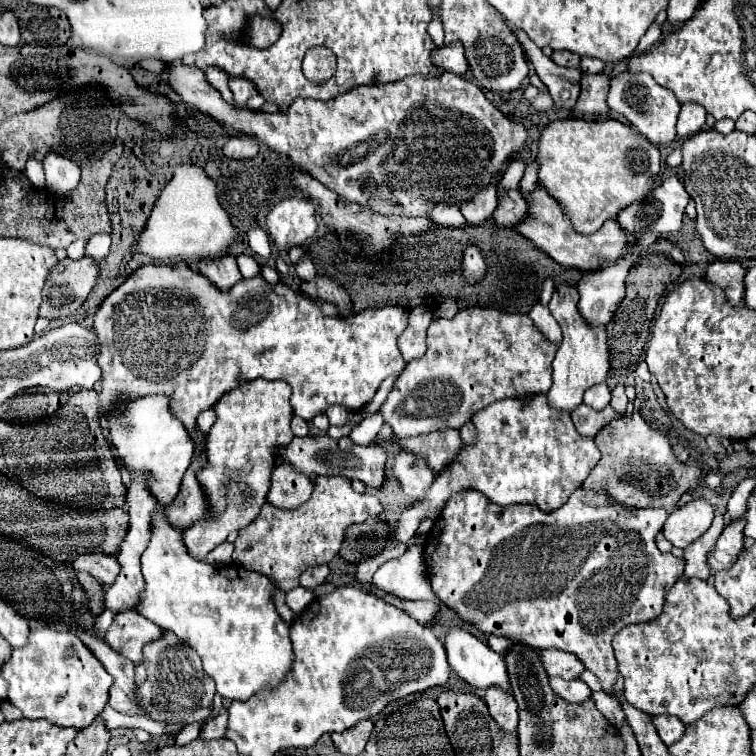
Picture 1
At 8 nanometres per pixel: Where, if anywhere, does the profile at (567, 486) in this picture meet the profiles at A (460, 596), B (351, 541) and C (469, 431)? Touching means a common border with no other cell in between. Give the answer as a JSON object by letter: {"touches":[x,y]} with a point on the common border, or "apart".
{"A":{"touches":[501,504]},"B":{"touches":[394,533]},"C":{"touches":[476,434]}}

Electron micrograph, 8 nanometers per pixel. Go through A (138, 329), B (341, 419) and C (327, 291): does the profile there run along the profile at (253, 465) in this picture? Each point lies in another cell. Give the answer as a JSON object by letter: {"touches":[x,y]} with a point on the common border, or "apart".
{"A":{"touches":[262,378]},"B":"apart","C":"apart"}

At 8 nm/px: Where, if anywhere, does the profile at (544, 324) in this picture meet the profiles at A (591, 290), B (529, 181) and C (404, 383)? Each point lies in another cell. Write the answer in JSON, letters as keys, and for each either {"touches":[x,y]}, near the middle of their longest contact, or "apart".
{"A":"apart","B":"apart","C":{"touches":[540,331]}}

